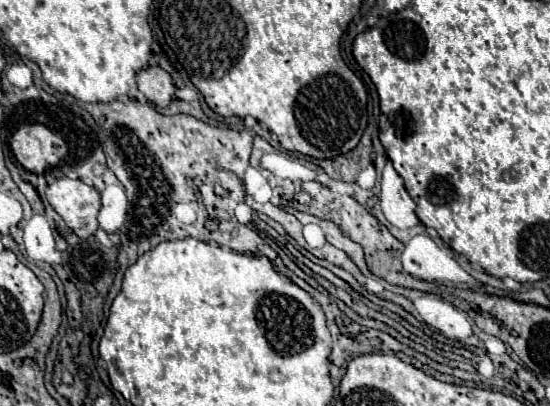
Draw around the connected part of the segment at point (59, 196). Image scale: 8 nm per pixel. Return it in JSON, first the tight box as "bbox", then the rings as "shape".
{"bbox":[46,177,100,239],"shape":[[[62,177],[56,179],[52,185],[46,187],[46,199],[48,203],[54,207],[54,211],[64,219],[64,223],[80,237],[80,239],[88,239],[98,231],[98,211],[100,211],[100,193],[82,183],[80,179],[70,179],[70,177]]]}

